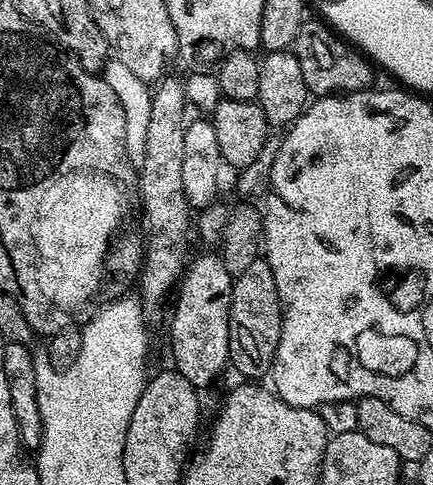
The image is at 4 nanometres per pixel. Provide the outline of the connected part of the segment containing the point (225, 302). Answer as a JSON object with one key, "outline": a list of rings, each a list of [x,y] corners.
{"outline":[[[218,253],[199,254],[196,258],[194,255],[174,295],[175,311],[171,314],[171,354],[175,357],[173,366],[196,388],[204,388],[223,369],[228,369],[232,281],[233,275],[229,268],[225,268]]]}

